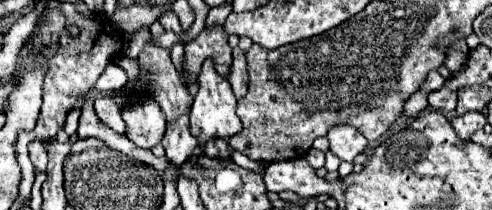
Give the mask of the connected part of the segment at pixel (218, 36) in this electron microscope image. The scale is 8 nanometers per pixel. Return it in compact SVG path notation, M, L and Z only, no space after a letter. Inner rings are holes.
M212 26L204 28L198 38L188 42L186 46L186 64L188 64L188 76L196 82L196 76L200 72L200 66L206 58L214 60L214 68L218 74L228 76L230 62L232 62L232 48L228 46L228 32L224 32L224 26Z

